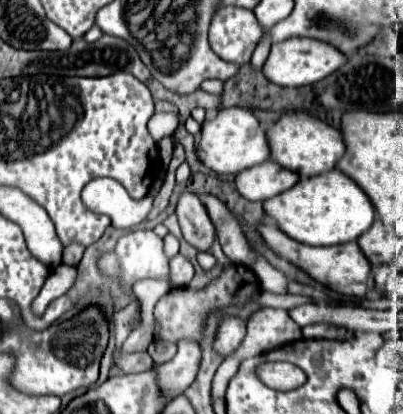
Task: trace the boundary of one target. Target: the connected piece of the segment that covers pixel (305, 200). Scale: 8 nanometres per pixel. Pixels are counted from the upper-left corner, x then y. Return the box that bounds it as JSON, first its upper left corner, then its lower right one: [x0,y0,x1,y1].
[264,169,376,247]

